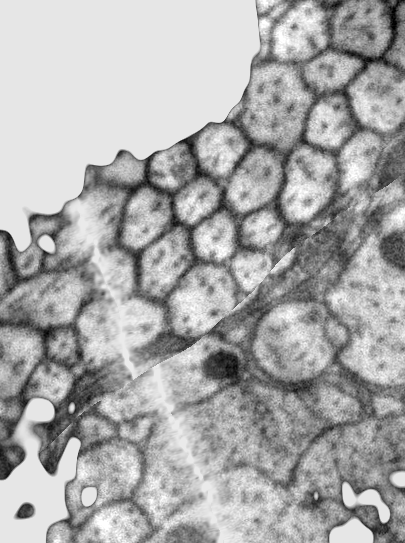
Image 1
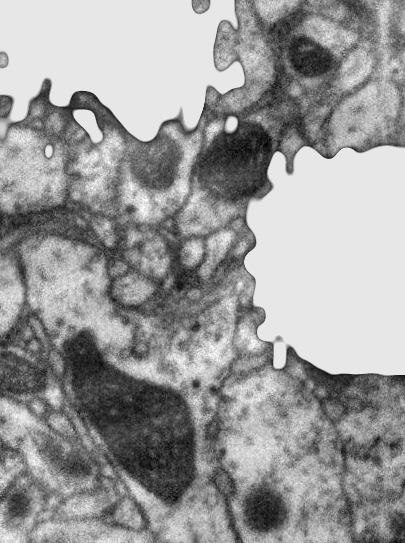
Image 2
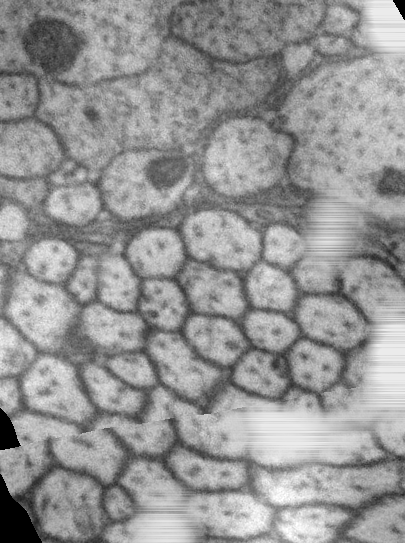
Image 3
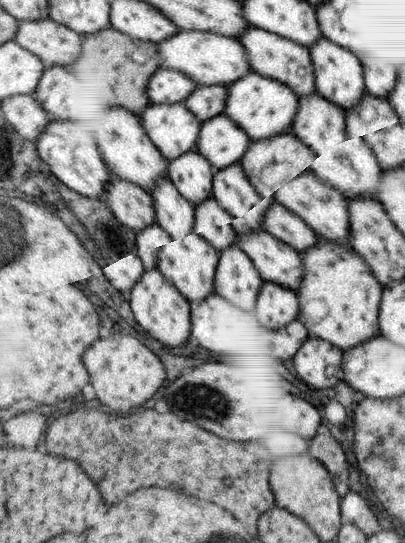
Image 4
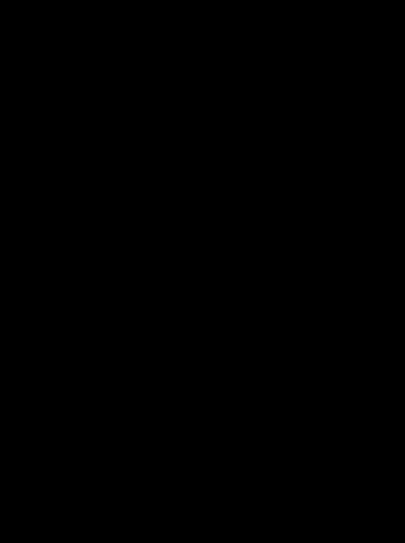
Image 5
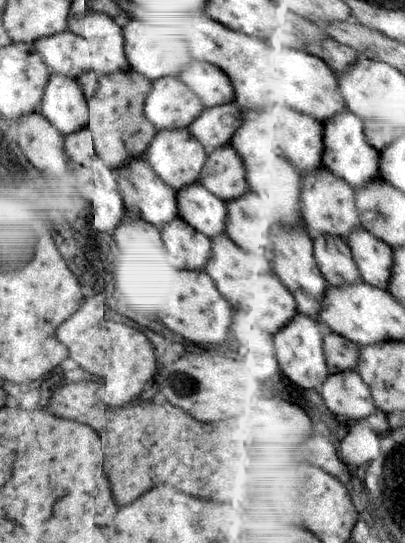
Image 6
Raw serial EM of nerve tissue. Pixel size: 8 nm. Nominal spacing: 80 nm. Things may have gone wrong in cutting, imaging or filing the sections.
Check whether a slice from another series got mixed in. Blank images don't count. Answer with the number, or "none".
2

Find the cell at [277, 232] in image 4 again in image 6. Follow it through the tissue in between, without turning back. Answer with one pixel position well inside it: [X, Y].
[332, 258]

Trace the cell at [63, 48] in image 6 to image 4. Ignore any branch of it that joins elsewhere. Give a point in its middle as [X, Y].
[54, 45]

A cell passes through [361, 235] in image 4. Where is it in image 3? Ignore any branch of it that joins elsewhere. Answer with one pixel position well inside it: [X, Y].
[52, 385]

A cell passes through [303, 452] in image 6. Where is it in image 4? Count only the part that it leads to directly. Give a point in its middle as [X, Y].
[323, 448]

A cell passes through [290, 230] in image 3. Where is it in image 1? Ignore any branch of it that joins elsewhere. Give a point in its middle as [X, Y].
[253, 268]

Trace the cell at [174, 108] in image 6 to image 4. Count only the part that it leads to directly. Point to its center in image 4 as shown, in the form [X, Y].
[168, 86]

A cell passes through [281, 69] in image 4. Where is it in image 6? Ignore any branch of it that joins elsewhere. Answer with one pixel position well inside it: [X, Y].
[298, 135]

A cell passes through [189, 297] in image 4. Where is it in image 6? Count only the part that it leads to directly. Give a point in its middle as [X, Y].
[236, 276]

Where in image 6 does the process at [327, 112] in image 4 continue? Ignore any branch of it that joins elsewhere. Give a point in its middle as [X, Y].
[327, 204]

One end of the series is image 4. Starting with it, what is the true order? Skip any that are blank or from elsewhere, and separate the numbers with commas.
4, 3, 1, 6

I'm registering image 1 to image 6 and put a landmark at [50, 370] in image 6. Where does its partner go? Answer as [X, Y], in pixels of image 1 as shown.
[364, 377]

